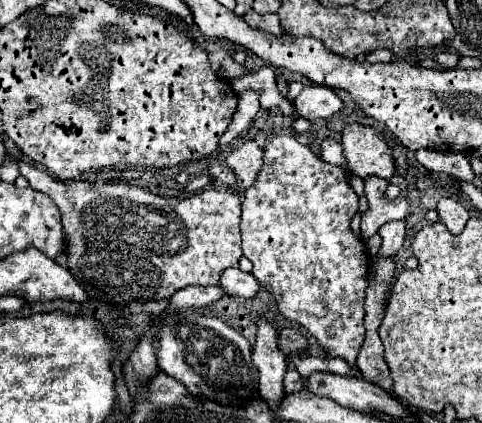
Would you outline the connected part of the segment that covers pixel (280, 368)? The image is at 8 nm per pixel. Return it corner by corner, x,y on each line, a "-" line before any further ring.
258,319
256,345
252,349
252,363
258,369
258,391
270,407
278,407
284,397
282,379
286,373
286,355
282,355
276,339
276,331
266,319

